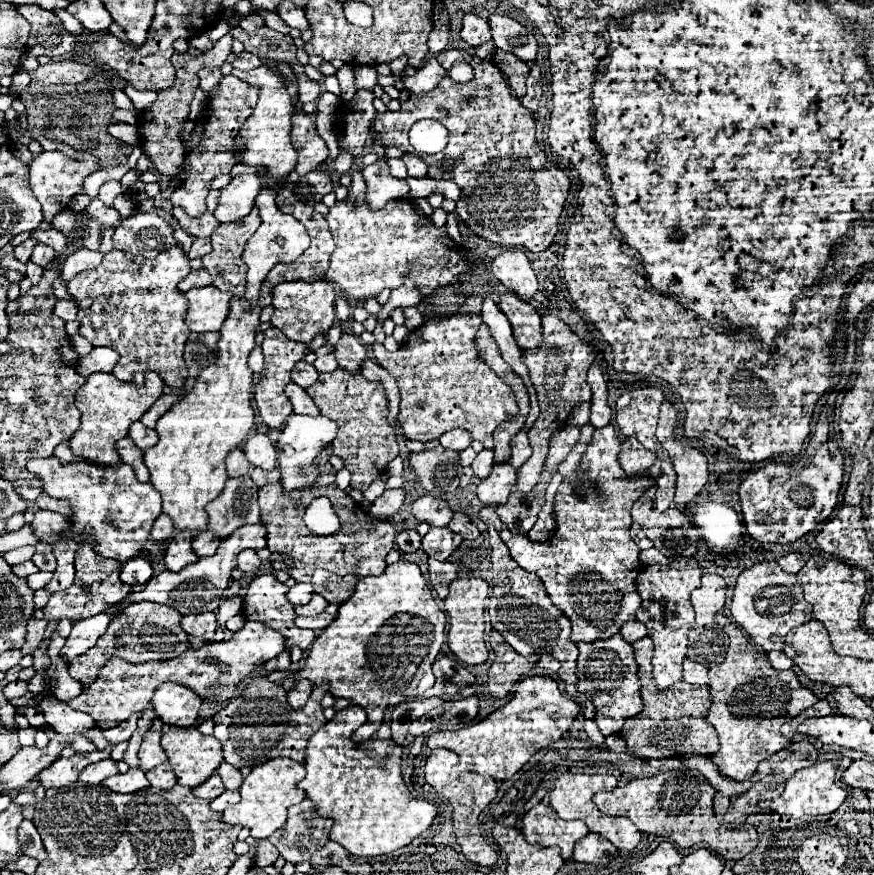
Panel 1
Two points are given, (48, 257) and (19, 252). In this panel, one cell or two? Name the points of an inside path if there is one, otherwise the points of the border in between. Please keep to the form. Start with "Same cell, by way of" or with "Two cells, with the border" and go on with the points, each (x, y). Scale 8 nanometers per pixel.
Two cells, with the border (30, 260), (32, 251), (39, 242)

